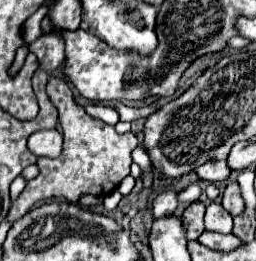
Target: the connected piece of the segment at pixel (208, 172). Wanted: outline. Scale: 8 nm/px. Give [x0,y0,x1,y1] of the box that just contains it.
[195,161,231,183]

